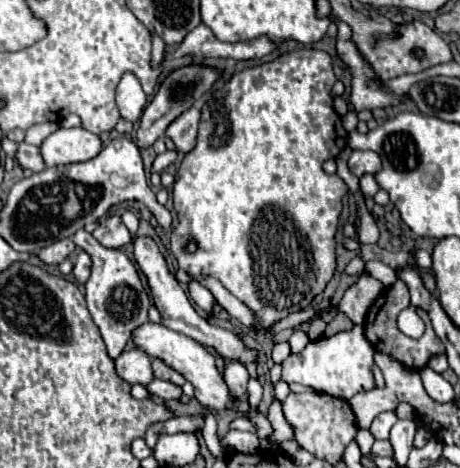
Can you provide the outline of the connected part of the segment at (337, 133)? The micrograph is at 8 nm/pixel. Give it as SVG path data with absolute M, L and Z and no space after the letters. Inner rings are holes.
M296 49L292 53L284 53L278 59L270 63L262 63L250 69L244 69L236 73L230 81L226 81L218 91L212 93L212 97L206 101L202 109L202 119L200 119L200 129L198 129L198 143L196 147L184 157L178 177L174 183L172 199L174 199L174 209L178 213L178 225L172 231L172 255L176 257L180 269L186 269L190 275L206 273L216 277L232 295L236 295L240 301L244 301L262 321L262 325L268 329L274 321L286 317L286 313L302 311L312 303L312 299L324 291L326 283L334 275L336 267L336 257L334 257L334 233L338 227L338 217L342 211L342 197L346 195L348 187L338 175L326 175L322 171L322 163L326 159L334 159L348 143L348 133L342 127L342 121L338 113L332 107L332 85L336 83L336 77L332 73L332 63L330 55L324 51L316 49ZM188 237L194 237L198 241L198 251L194 255L184 251L184 243Z

